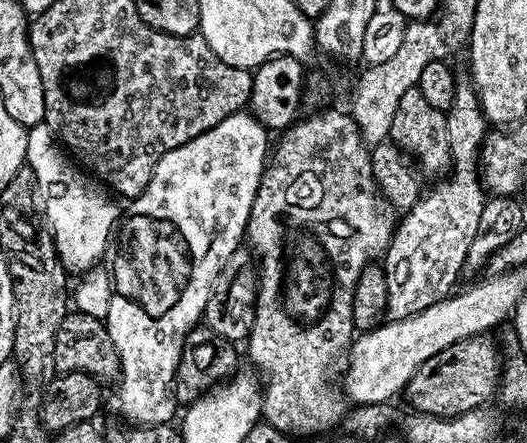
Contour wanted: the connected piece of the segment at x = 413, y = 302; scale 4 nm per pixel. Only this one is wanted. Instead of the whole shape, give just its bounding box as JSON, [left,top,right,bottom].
[381,83,489,320]

